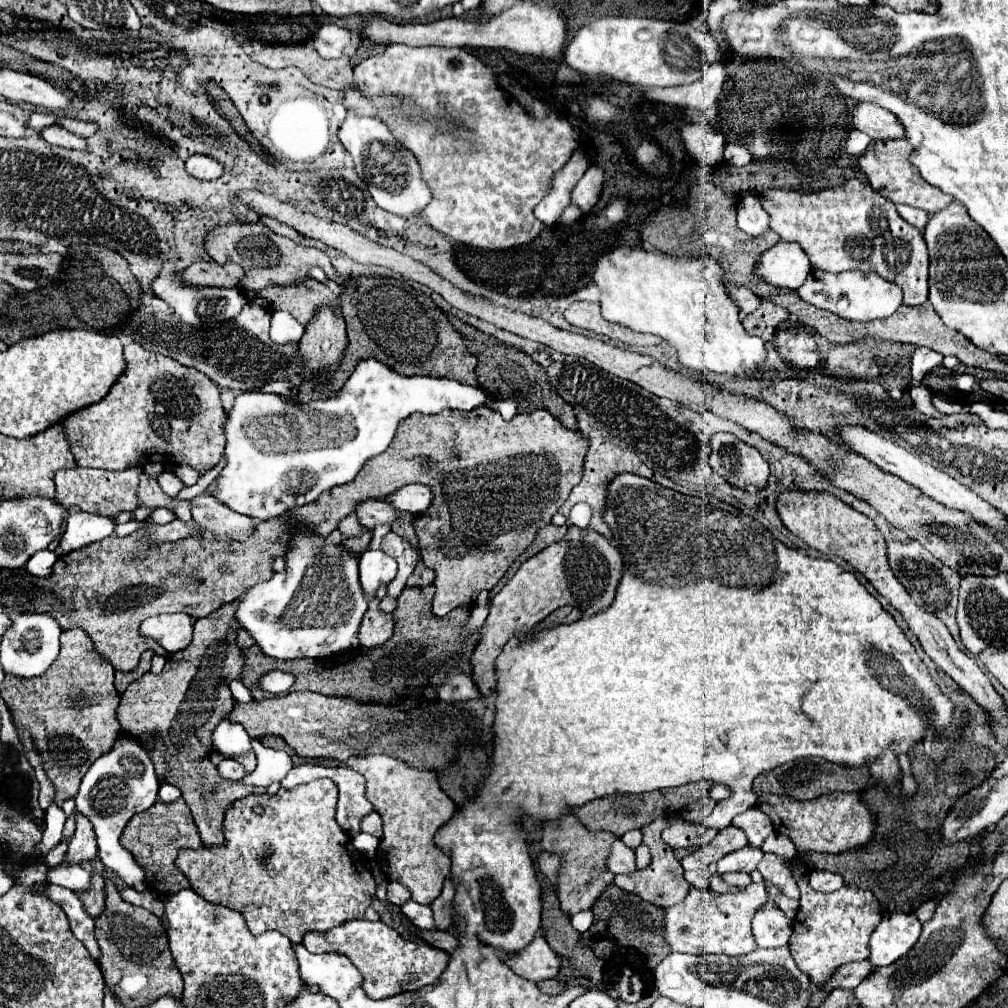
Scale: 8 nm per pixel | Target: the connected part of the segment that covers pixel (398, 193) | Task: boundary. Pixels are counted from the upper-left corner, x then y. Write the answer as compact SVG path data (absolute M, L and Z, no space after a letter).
M347 111L347 117L339 129L339 139L351 153L357 175L369 185L369 191L381 209L395 215L419 215L431 201L431 193L421 181L417 159L409 149L399 147L399 141L391 135L385 123L375 117L361 117L355 111Z

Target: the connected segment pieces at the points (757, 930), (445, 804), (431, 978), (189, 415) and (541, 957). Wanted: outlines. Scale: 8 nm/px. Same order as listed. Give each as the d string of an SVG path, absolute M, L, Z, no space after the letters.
M769 897L769 905L765 905L765 909L759 909L753 921L753 937L757 947L767 949L767 947L787 945L791 935L791 925L793 925L791 919L787 919L785 913Z
M367 755L367 757L351 757L345 765L367 779L367 799L375 805L375 811L383 817L383 837L377 849L377 863L389 881L399 881L411 891L411 899L429 905L441 895L443 881L449 877L451 859L433 843L435 833L453 817L455 803L441 791L439 781L433 771L409 767L405 761L395 759L391 755Z
M345 921L327 933L307 933L303 937L303 945L309 953L329 953L337 951L347 955L353 965L363 973L363 989L371 999L387 999L397 995L399 991L415 991L419 987L425 987L429 983L435 983L439 975L447 967L447 953L441 949L435 949L427 943L413 943L407 939L401 939L401 935L387 927L385 923L377 921Z
M129 343L125 347L125 359L127 371L97 405L89 405L61 421L63 433L75 455L75 463L79 467L111 471L127 469L133 463L161 463L165 467L185 463L201 473L215 467L225 447L225 437L221 433L225 411L221 407L219 387L213 385L213 381L209 381L209 377L205 377L203 373L197 373L197 369L177 365L177 361L165 355L151 353L137 343Z
M541 933L533 939L533 943L527 945L527 949L517 955L503 955L503 959L517 975L533 983L553 979L561 969L559 955L549 947Z

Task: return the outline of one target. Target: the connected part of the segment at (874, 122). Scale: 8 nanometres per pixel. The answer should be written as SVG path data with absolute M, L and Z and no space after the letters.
M855 103L849 109L851 125L863 133L867 133L871 139L893 139L893 137L905 137L901 133L901 125L897 125L897 117L887 113L887 109L881 109L873 103Z

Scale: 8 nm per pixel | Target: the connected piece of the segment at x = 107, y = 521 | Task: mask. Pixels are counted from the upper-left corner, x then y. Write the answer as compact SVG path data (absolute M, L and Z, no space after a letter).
M69 509L67 529L59 541L57 553L61 557L73 549L81 549L83 545L101 541L101 539L109 537L113 533L113 529L115 529L115 521L111 517Z

